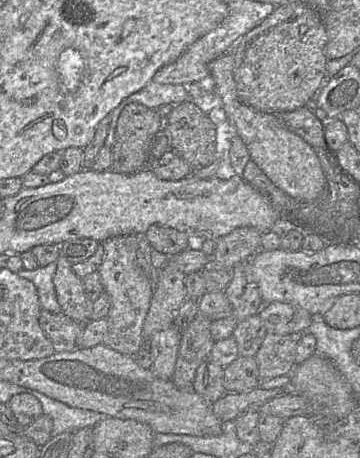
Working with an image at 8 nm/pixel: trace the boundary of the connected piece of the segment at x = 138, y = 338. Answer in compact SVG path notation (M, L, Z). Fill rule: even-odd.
M128 234L108 238L101 245L104 256L97 269L104 291L110 297L107 331L102 344L127 356L135 354L144 345L143 323L148 313L154 287L137 265L138 235Z

